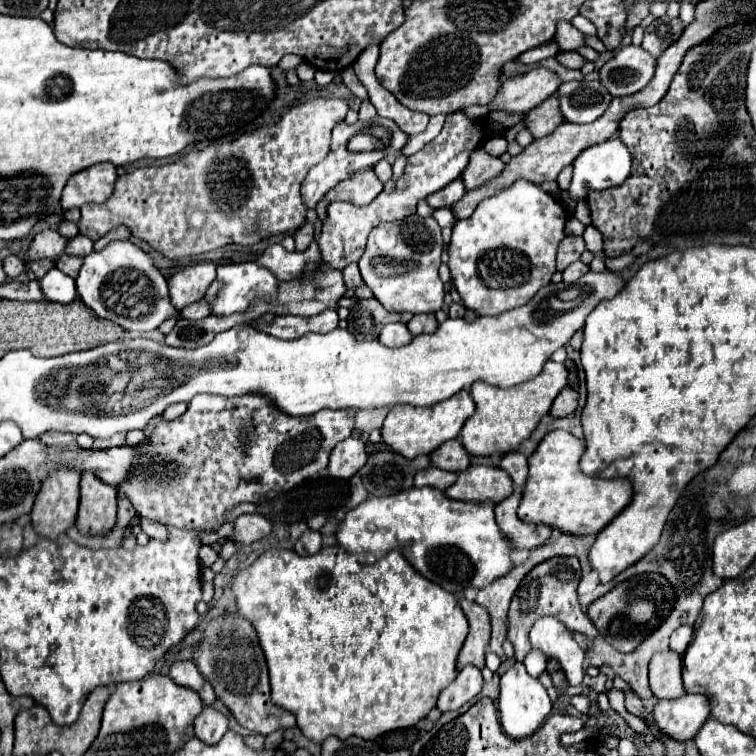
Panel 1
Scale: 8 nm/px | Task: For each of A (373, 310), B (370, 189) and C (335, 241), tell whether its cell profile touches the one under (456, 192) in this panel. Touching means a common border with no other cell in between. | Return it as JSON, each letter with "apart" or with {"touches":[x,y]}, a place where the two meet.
{"A":"apart","B":"apart","C":{"touches":[442,187]}}

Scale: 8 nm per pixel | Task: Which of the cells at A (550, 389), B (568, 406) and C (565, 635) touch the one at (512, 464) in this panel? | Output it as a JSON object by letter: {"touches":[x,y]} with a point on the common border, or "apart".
{"A":{"touches":[509,452]},"B":"apart","C":"apart"}

